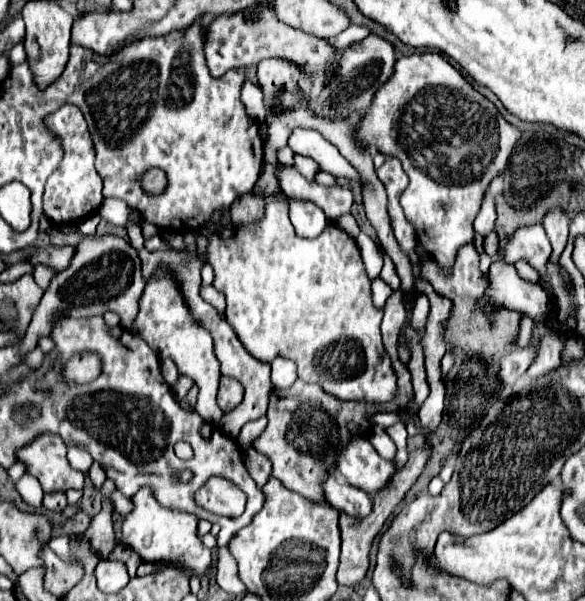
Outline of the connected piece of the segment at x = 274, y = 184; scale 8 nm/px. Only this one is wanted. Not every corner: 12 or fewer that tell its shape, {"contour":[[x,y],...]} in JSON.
{"contour":[[266,163],[252,193],[260,197],[280,193],[276,165]]}

